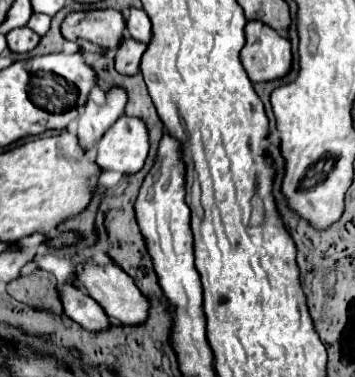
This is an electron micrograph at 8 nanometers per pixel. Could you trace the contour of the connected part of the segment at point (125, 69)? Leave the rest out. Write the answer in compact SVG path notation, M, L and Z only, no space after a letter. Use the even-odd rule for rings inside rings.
M125 35L115 55L115 71L119 71L121 75L137 75L139 61L141 61L141 55L145 53L145 47L147 45L143 43L135 43L131 35Z

